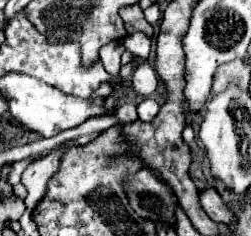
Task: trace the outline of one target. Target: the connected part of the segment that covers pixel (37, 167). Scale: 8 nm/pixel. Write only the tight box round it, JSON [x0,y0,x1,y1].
[22,148,64,210]

